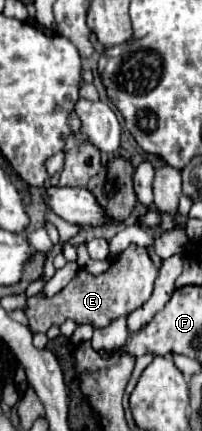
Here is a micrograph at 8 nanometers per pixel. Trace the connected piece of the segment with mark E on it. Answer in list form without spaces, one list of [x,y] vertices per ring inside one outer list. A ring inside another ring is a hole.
[[[129,245],[109,267],[107,273],[93,277],[85,269],[79,269],[75,277],[53,297],[37,293],[27,299],[25,315],[33,333],[45,333],[51,325],[61,325],[67,319],[81,323],[93,323],[95,327],[107,327],[113,319],[127,315],[141,307],[153,293],[153,283],[159,275],[157,265],[151,261],[145,247]]]

